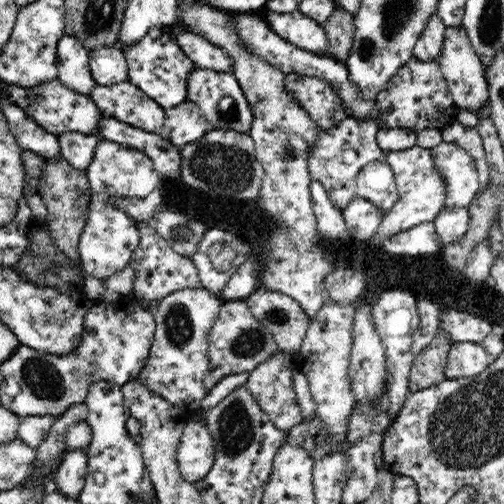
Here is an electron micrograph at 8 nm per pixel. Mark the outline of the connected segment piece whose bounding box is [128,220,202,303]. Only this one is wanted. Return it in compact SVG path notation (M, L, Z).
M135 220L135 225L140 231L140 241L128 265L133 268L136 274L133 290L130 292L128 300L138 299L138 301L158 303L174 291L186 287L202 287L202 282L191 258L185 258L184 255L174 252L168 242L160 237L160 234L150 222Z

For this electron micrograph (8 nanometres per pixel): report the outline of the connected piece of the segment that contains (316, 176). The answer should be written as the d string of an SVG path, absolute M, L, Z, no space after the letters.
M347 116L332 128L322 130L309 152L307 167L311 178L324 185L330 200L338 209L343 208L356 197L356 174L369 162L384 159L386 153L376 141L379 128L367 118Z

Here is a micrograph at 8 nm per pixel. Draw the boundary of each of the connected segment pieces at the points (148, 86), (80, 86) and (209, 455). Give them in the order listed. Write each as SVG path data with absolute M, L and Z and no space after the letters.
M177 24L154 26L148 30L146 36L122 50L128 65L127 80L140 87L148 97L166 110L187 101L188 76L197 68L194 61L184 53L184 49L176 43L176 26Z
M65 35L56 46L58 80L70 90L89 95L97 85L90 71L90 50L76 37Z
M186 414L176 456L182 478L190 483L202 480L210 472L215 461L215 444L199 415Z

